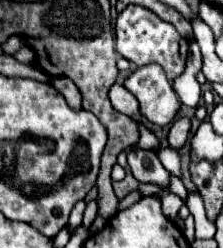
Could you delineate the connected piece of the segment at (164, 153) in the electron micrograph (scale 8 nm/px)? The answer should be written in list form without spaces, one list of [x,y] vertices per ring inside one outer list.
[[[170,147],[160,148],[156,154],[165,169],[171,174],[181,177],[181,158],[175,150]]]

